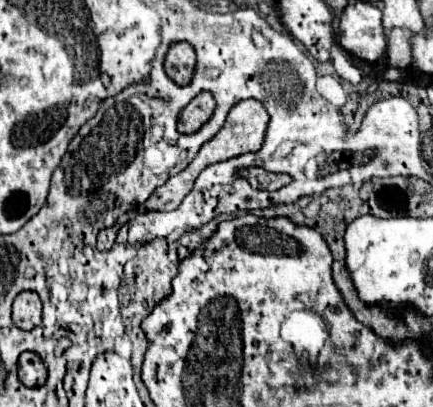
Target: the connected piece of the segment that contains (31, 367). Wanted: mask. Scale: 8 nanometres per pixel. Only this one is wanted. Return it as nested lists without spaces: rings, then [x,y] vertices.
[[[23,353],[19,357],[19,381],[25,387],[41,387],[47,381],[47,367],[37,353]]]

